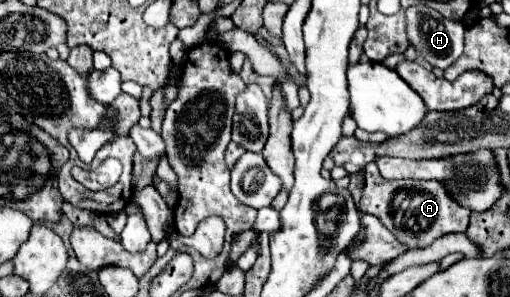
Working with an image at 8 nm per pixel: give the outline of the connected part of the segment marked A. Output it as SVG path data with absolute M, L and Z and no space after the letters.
M374 162L366 168L366 186L362 190L360 212L380 218L380 222L398 238L408 244L408 248L426 248L436 238L452 232L466 232L470 212L468 208L456 204L442 184L436 180L386 180L380 176Z

